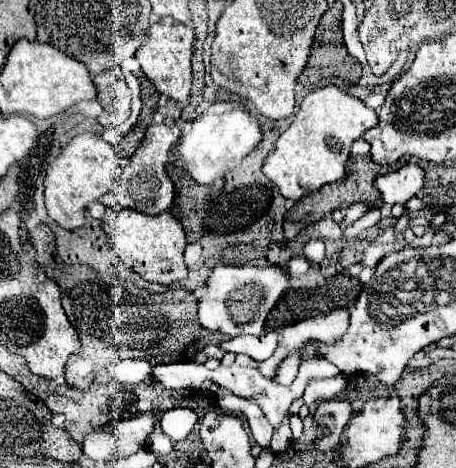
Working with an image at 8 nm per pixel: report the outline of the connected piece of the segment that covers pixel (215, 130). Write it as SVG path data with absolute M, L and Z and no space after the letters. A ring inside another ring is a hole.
M217 102L201 118L191 122L191 126L181 136L177 150L187 162L189 174L195 182L213 184L215 180L223 178L225 172L239 166L241 160L259 146L261 140L263 132L259 122L249 110L245 110L245 106L239 102Z

